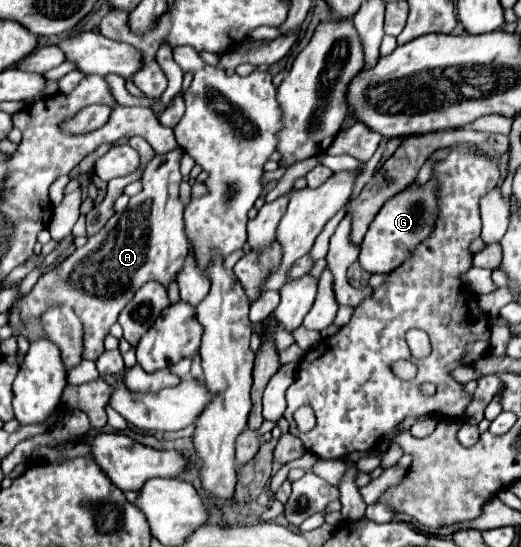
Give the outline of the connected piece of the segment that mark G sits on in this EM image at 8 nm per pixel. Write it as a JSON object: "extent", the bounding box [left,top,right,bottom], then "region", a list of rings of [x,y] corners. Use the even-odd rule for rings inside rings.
{"extent":[359,182,437,274],"region":[[[427,182],[419,188],[405,188],[401,194],[393,196],[373,218],[369,230],[361,242],[359,264],[369,274],[389,274],[399,268],[401,262],[409,258],[413,248],[425,240],[431,230],[433,222],[437,220],[437,202],[435,202],[435,184]]]}

